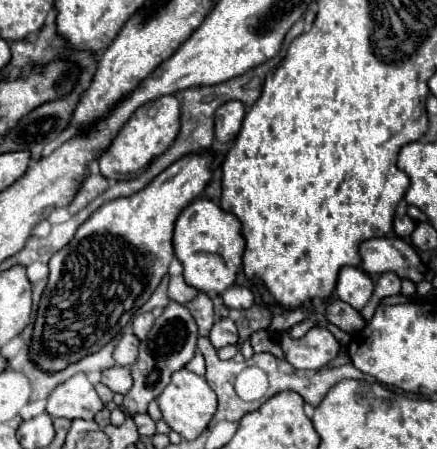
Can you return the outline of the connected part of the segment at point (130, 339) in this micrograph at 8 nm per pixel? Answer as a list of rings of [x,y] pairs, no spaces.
[[[125,333],[125,335],[119,339],[119,343],[117,343],[115,351],[113,351],[113,359],[115,359],[119,365],[129,367],[131,363],[135,363],[137,351],[139,351],[139,339],[137,339],[133,333]]]

